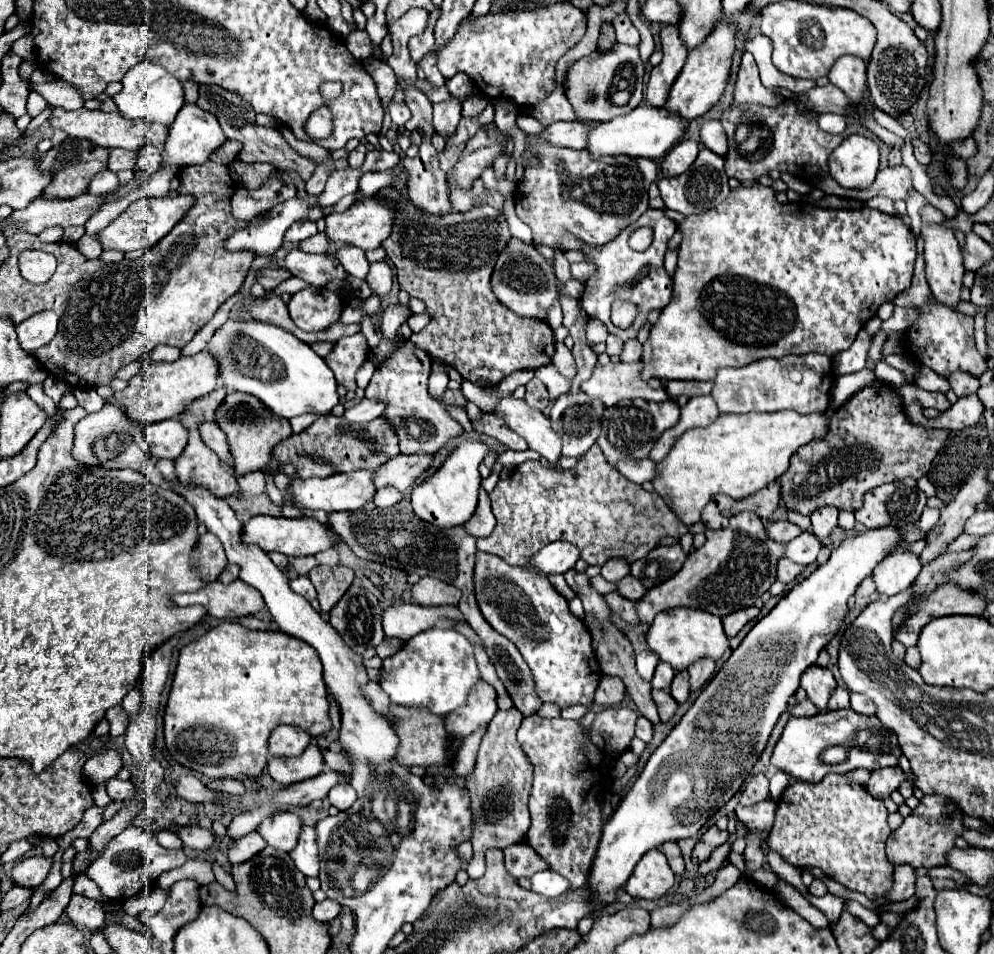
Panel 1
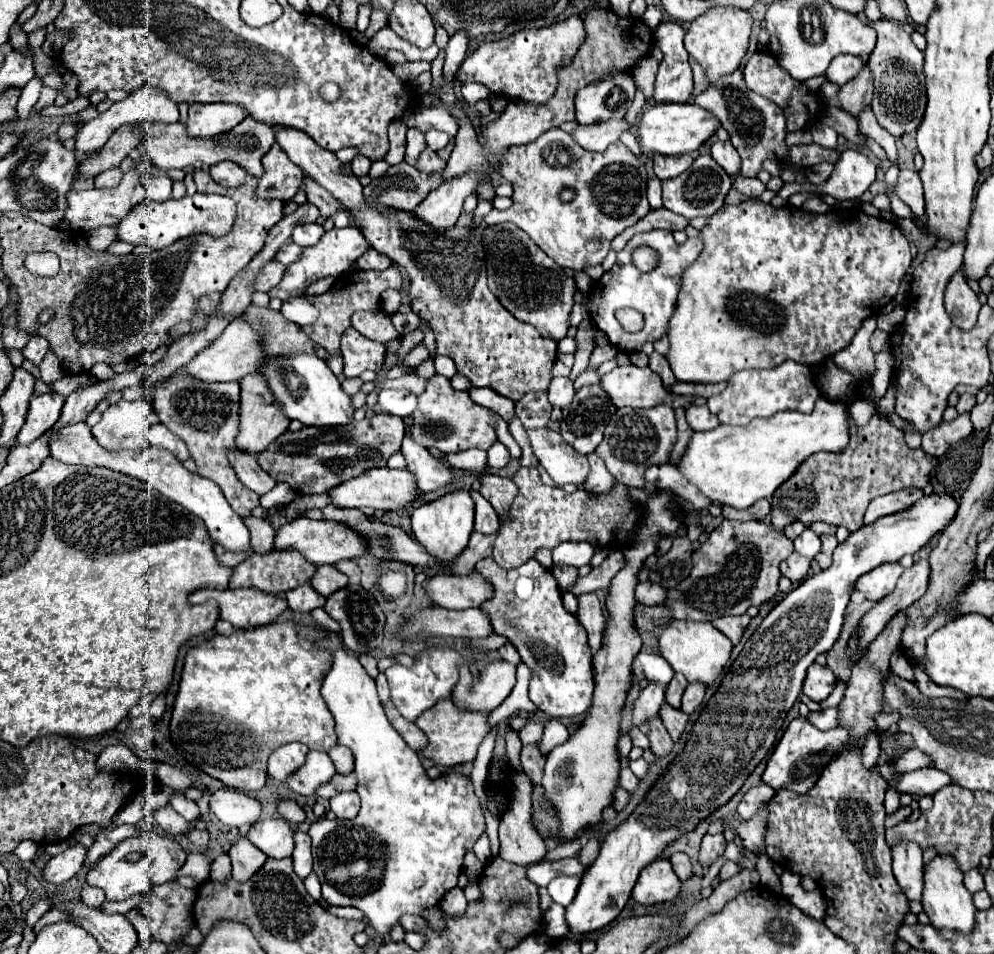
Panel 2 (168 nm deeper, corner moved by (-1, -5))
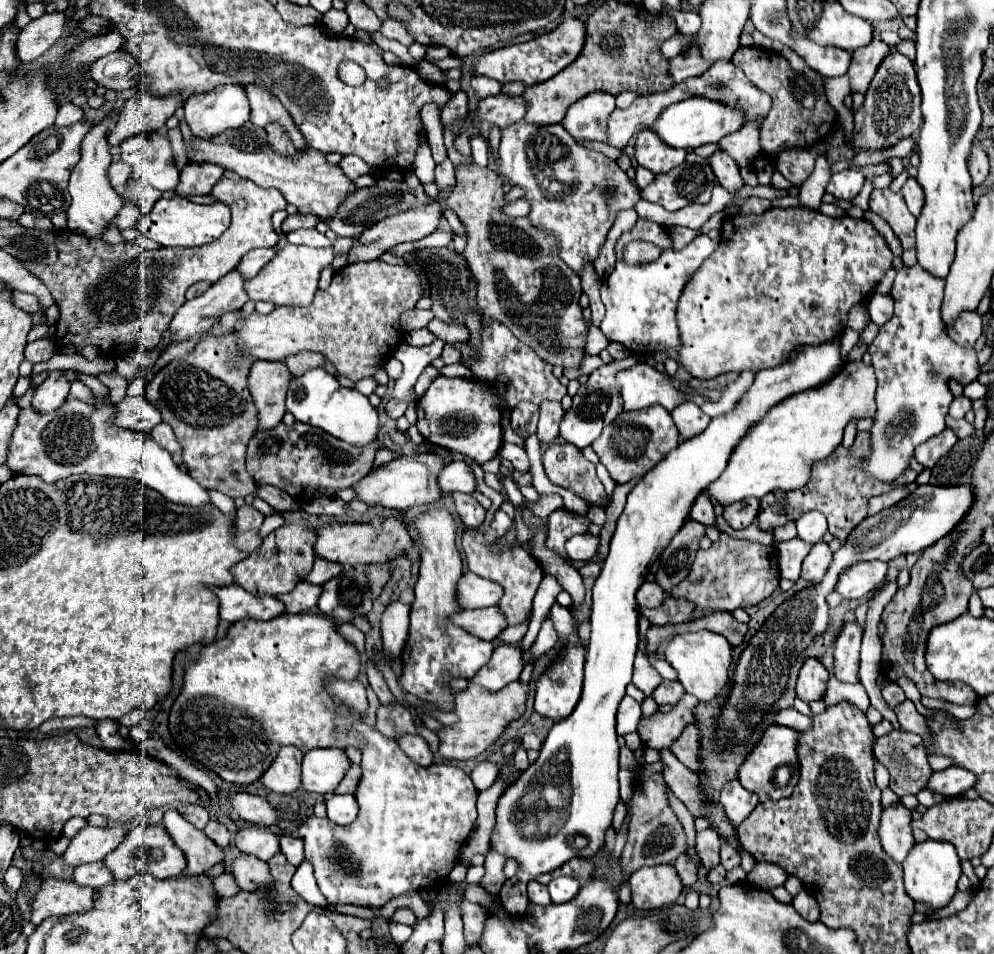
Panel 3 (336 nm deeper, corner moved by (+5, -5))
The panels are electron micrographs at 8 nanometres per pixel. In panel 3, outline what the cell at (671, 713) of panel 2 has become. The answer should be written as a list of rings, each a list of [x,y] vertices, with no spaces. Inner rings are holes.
[[[688,725],[684,733],[672,743],[670,751],[684,763],[690,771],[700,773],[700,731],[696,725]]]

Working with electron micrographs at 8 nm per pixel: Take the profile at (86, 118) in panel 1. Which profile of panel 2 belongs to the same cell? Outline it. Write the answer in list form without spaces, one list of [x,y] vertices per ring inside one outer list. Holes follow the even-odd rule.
[[[246,117],[226,135],[218,135],[214,139],[190,139],[186,135],[184,125],[178,121],[174,125],[158,127],[158,125],[138,125],[136,131],[142,135],[142,147],[152,157],[152,161],[160,169],[184,169],[188,165],[216,165],[222,161],[234,161],[244,167],[250,175],[262,175],[262,157],[274,145],[274,127],[266,127],[262,123],[254,123],[254,119]]]

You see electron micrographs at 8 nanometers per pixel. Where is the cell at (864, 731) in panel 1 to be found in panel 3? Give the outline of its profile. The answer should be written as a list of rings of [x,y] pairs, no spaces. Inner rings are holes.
[[[770,725],[764,731],[758,745],[744,757],[744,763],[738,769],[740,785],[744,789],[748,789],[750,793],[756,793],[756,795],[772,799],[772,801],[792,795],[792,791],[798,783],[798,775],[800,775],[800,769],[796,765],[796,739],[798,739],[798,731],[794,731],[790,727],[782,727],[782,725]],[[782,767],[788,769],[786,781],[778,781],[778,771]]]

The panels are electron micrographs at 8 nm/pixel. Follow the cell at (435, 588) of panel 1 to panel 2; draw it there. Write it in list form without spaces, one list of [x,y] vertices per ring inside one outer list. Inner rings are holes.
[[[474,571],[474,575],[468,575],[468,577],[436,575],[428,581],[426,593],[430,601],[438,607],[470,609],[470,607],[480,607],[486,599],[490,599],[492,589]]]

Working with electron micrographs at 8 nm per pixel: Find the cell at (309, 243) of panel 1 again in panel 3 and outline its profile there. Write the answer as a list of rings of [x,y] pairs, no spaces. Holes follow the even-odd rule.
[[[252,249],[248,251],[240,263],[236,265],[236,271],[244,277],[244,279],[252,279],[254,275],[258,275],[258,271],[276,255],[274,249]]]

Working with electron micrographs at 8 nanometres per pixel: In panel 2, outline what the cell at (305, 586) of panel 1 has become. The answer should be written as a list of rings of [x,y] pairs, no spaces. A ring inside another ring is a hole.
[[[310,583],[302,585],[302,587],[296,587],[292,591],[286,591],[286,601],[288,601],[288,607],[294,609],[294,611],[300,611],[300,613],[310,613],[312,609],[316,607],[322,607],[324,605],[324,597],[320,597],[312,587]]]

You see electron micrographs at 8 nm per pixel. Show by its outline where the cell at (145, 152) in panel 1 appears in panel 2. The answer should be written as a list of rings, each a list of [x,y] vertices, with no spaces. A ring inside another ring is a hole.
[[[156,171],[150,173],[142,179],[144,187],[146,187],[146,197],[152,201],[166,201],[170,199],[170,191],[172,191],[172,179],[166,175],[166,171]]]

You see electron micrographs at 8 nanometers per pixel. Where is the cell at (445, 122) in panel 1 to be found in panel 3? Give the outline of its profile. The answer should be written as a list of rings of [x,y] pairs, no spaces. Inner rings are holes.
[[[428,143],[420,145],[418,155],[416,155],[416,159],[414,159],[414,173],[416,173],[416,177],[420,179],[422,185],[434,181],[434,167],[436,167],[436,163],[434,163],[434,159],[432,159],[430,145],[428,145]]]

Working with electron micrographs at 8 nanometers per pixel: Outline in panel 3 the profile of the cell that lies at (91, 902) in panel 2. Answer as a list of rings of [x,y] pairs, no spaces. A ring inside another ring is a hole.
[[[102,861],[78,865],[74,871],[74,881],[80,885],[90,885],[92,889],[100,889],[104,883],[110,883],[112,879],[114,879],[112,871]]]

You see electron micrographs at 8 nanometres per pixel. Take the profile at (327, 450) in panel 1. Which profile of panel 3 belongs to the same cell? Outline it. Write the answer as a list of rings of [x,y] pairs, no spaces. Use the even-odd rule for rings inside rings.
[[[278,423],[278,427],[256,431],[248,443],[246,465],[256,485],[274,485],[290,495],[316,493],[330,497],[368,475],[376,455],[376,443],[382,443],[382,439],[376,439],[368,447],[352,447],[306,423]]]

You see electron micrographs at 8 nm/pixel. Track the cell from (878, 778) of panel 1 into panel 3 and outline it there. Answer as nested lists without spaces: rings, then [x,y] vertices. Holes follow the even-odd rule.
[[[948,767],[944,771],[938,771],[938,773],[932,773],[932,779],[928,783],[928,789],[936,791],[936,793],[942,793],[942,795],[960,795],[962,791],[974,787],[978,781],[978,777],[964,769],[964,767]]]

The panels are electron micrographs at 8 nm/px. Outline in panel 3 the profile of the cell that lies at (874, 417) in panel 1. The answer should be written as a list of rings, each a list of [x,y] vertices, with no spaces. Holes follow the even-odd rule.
[[[866,431],[856,435],[856,441],[850,449],[836,447],[826,459],[822,459],[820,463],[814,463],[812,477],[806,487],[802,487],[798,491],[788,491],[788,493],[774,491],[774,493],[764,495],[760,499],[760,511],[758,511],[760,529],[772,531],[778,525],[784,525],[788,521],[796,521],[802,513],[806,513],[810,509],[818,509],[826,515],[828,525],[830,525],[830,533],[836,539],[840,539],[840,543],[844,543],[846,537],[850,535],[850,531],[866,519],[868,499],[872,495],[882,495],[884,491],[890,491],[892,487],[912,483],[918,475],[916,471],[908,469],[908,471],[904,471],[904,475],[900,475],[900,479],[896,479],[896,483],[880,483],[876,479],[868,479],[864,475],[864,471],[860,471],[860,463],[864,457],[868,457],[868,433]]]

